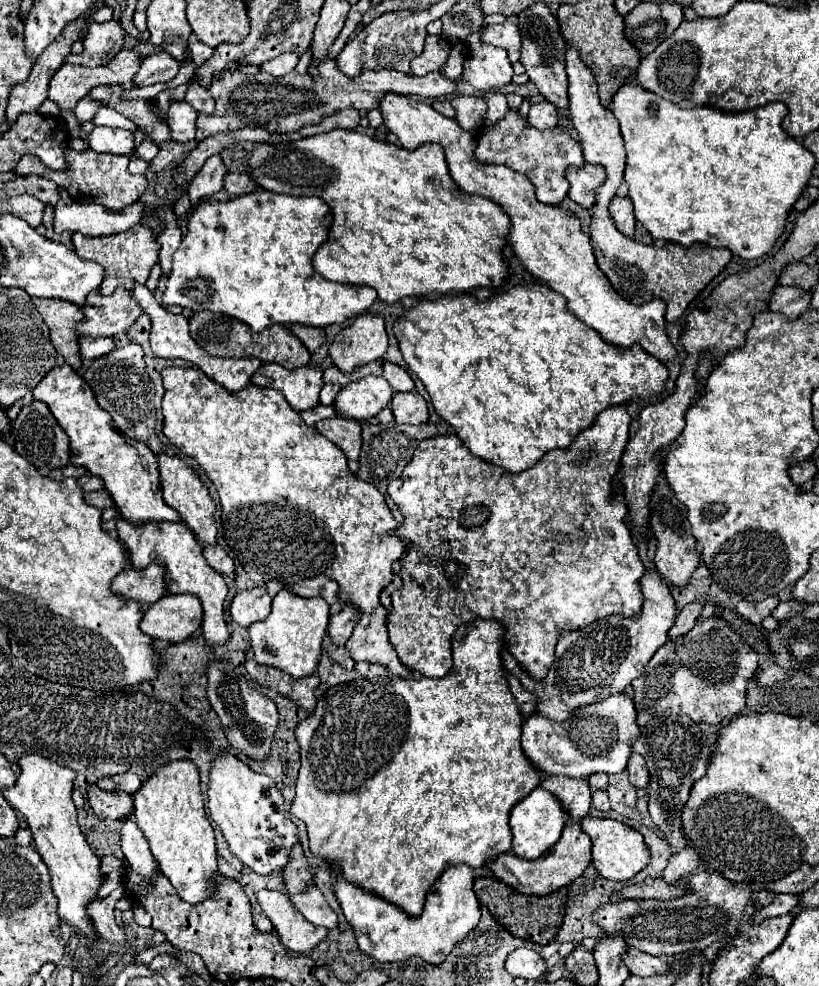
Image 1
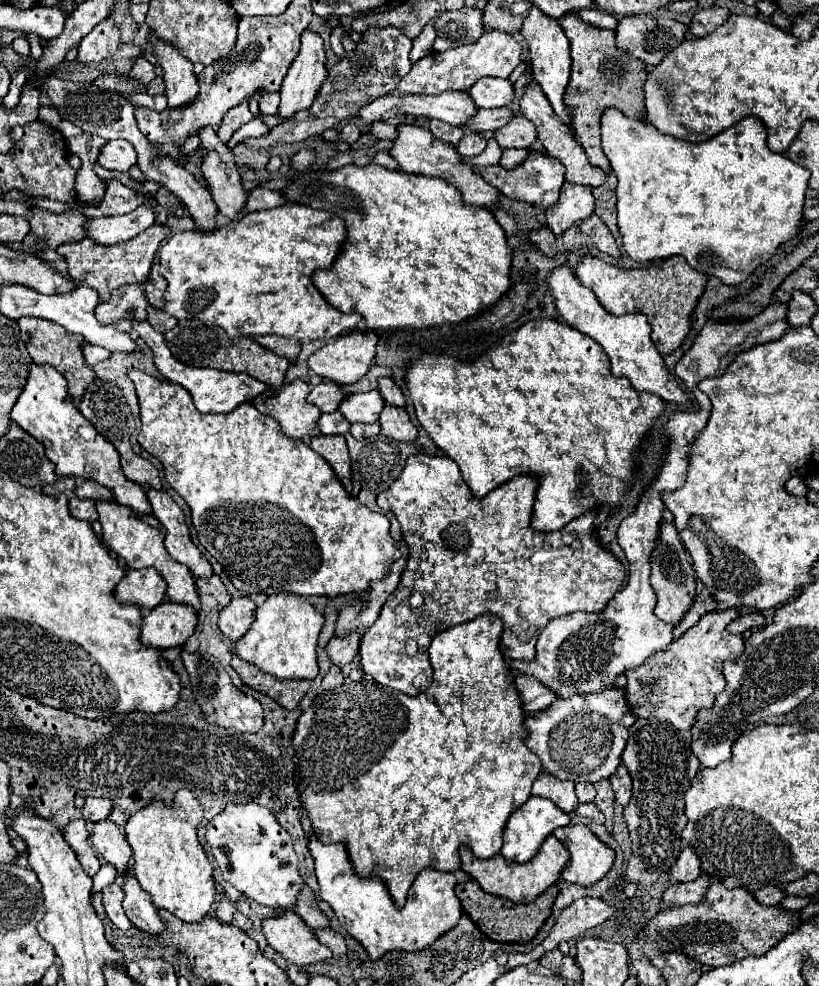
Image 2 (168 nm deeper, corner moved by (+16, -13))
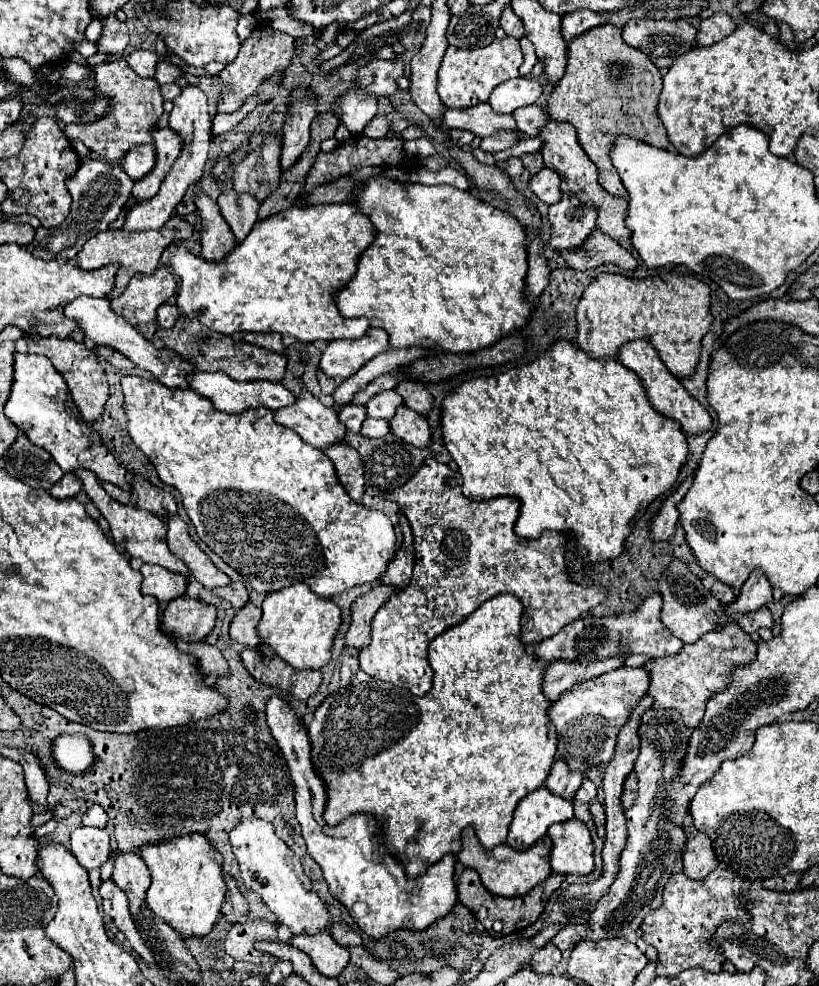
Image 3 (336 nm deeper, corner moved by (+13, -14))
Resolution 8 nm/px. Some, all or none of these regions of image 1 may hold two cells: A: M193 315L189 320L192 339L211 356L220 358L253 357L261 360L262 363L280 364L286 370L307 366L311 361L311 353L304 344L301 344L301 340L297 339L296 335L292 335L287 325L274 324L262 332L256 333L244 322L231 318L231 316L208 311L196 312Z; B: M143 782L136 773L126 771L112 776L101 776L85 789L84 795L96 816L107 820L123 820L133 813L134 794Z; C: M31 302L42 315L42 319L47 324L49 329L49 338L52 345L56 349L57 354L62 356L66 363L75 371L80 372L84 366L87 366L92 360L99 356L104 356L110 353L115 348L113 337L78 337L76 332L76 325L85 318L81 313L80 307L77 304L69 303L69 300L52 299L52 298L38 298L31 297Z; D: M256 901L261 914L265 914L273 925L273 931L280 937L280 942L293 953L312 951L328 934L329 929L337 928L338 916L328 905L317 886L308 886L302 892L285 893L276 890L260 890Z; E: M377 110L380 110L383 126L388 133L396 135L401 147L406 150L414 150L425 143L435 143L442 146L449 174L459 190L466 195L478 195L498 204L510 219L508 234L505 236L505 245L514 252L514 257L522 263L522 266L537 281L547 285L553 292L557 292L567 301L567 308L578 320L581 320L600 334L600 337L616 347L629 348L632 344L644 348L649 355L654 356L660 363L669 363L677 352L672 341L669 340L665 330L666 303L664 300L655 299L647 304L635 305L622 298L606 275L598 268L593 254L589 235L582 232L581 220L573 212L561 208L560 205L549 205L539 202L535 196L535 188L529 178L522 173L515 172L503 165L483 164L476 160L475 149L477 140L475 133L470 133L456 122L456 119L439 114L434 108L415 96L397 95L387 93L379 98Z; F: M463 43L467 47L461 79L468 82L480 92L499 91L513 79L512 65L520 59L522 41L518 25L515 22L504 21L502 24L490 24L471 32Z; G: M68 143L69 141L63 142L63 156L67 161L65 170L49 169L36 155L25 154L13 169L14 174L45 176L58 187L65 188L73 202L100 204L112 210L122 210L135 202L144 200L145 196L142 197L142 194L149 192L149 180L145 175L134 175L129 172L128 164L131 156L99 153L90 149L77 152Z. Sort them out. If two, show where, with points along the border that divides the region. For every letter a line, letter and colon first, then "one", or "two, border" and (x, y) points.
A: one
B: two, border (94, 785), (105, 790), (121, 790), (130, 794)
C: two, border (79, 337), (78, 348), (82, 367)
D: two, border (288, 894), (287, 898), (291, 904), (306, 919), (315, 925), (328, 929)
E: one
F: two, border (485, 27), (480, 39), (501, 47), (512, 64)
G: one

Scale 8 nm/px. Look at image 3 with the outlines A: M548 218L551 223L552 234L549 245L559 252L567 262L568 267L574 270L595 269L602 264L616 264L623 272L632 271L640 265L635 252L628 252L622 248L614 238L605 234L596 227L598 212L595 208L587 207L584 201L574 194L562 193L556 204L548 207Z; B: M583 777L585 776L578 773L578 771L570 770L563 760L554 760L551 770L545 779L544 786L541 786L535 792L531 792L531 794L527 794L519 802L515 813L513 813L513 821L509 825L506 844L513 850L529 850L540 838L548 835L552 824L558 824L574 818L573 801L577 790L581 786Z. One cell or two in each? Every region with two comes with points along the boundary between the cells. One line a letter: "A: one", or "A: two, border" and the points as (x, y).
A: two, border (596, 227), (579, 247), (562, 249), (559, 252)
B: two, border (544, 785), (546, 789), (572, 802)

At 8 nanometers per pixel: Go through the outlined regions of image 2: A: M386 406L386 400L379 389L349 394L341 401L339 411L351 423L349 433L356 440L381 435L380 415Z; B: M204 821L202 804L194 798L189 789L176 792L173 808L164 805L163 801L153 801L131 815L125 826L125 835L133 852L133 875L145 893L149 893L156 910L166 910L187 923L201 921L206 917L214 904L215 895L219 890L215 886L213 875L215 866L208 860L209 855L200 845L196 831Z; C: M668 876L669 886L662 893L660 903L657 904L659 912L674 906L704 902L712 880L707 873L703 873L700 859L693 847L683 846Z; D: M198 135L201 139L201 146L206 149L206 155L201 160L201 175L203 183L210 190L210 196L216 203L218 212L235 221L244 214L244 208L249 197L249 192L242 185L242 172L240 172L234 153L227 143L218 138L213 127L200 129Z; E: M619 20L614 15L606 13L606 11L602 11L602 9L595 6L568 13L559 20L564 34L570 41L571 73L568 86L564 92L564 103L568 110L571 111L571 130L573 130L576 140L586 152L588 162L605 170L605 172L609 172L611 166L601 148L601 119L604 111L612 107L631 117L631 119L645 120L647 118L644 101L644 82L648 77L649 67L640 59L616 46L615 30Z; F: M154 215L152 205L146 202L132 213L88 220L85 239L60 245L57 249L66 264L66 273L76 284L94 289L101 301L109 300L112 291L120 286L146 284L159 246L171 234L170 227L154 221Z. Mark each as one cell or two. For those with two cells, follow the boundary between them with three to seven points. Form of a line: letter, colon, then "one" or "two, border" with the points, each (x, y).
A: two, border (378, 422), (354, 422), (351, 424)
B: one
C: two, border (702, 871), (693, 880), (670, 883)
D: one
E: two, border (575, 11), (575, 14), (581, 20), (589, 24), (599, 28), (614, 30)
F: two, border (155, 222), (133, 237), (112, 244), (102, 244), (86, 236)

